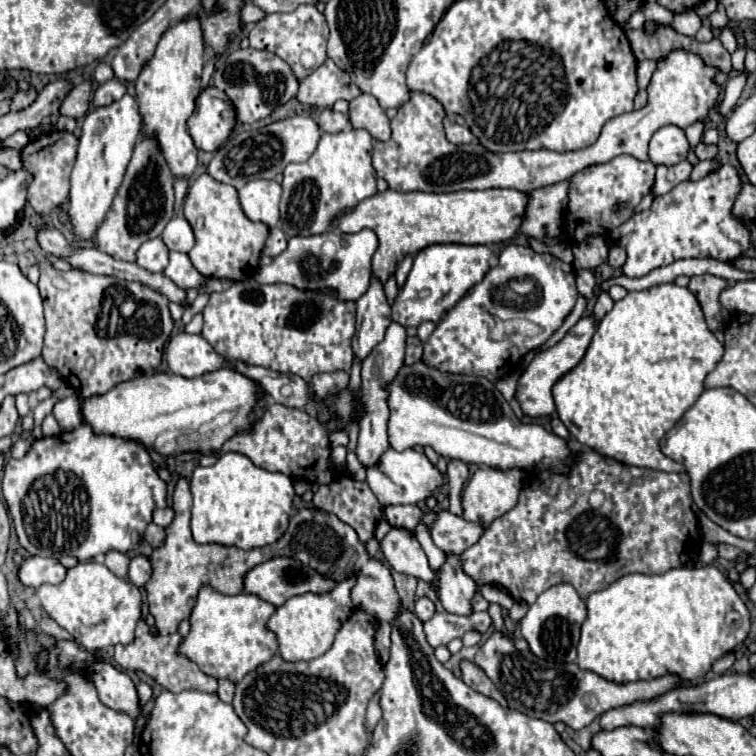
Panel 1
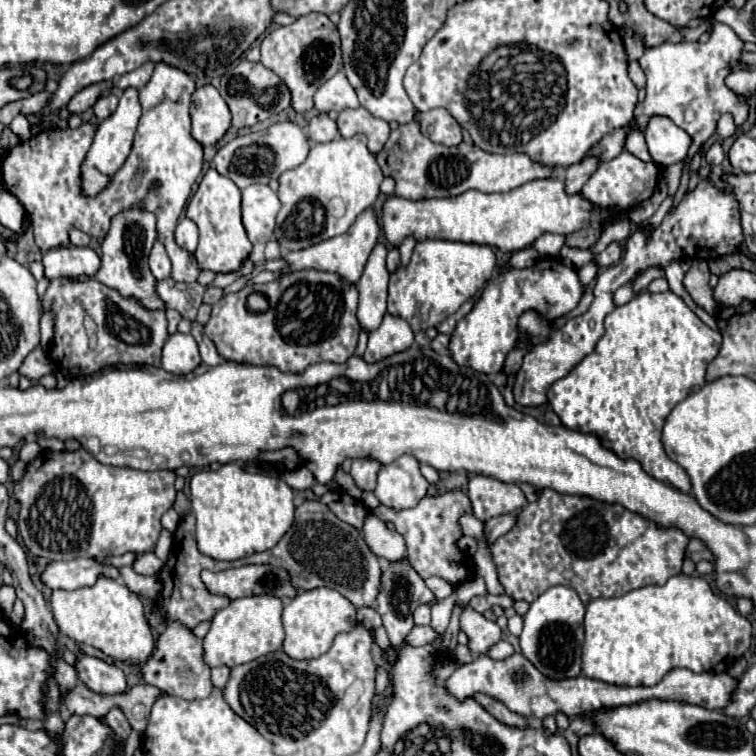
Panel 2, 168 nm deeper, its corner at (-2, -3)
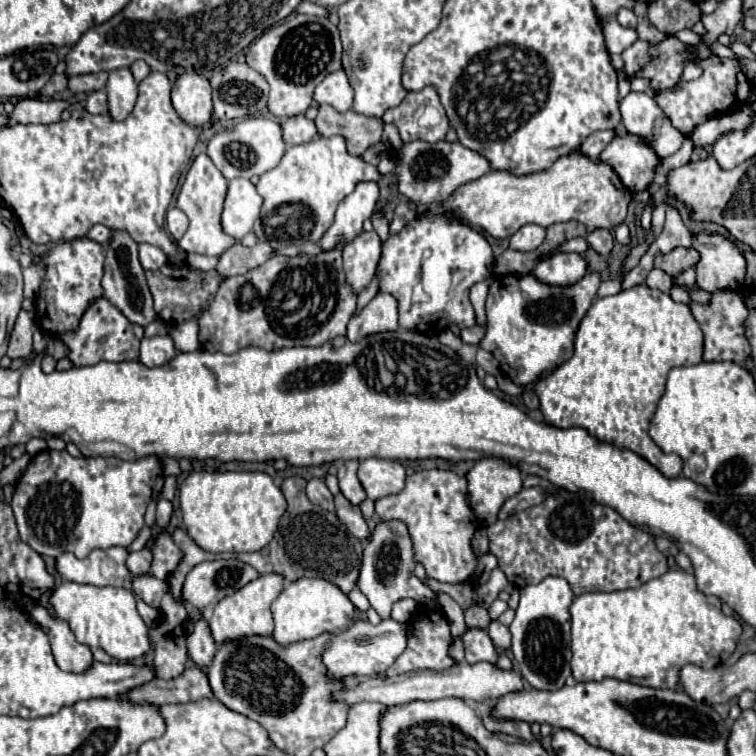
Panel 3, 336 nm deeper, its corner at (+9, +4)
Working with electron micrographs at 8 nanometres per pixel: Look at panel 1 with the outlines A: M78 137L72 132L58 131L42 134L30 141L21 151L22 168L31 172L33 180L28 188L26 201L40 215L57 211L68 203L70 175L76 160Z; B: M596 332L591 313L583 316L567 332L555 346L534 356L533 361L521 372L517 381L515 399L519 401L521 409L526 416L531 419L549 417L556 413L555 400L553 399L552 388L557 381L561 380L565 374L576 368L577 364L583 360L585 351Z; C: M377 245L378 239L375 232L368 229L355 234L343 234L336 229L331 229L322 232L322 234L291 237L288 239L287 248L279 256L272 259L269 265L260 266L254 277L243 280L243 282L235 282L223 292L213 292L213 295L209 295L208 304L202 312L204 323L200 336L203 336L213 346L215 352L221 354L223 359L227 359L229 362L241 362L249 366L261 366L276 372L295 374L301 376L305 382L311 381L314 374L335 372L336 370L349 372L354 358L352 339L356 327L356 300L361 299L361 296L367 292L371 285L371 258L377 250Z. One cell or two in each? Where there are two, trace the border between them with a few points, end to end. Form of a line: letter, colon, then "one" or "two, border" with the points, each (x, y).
A: one
B: one
C: two, border (254, 277), (263, 284), (288, 283), (302, 290), (322, 291), (343, 301), (355, 303)

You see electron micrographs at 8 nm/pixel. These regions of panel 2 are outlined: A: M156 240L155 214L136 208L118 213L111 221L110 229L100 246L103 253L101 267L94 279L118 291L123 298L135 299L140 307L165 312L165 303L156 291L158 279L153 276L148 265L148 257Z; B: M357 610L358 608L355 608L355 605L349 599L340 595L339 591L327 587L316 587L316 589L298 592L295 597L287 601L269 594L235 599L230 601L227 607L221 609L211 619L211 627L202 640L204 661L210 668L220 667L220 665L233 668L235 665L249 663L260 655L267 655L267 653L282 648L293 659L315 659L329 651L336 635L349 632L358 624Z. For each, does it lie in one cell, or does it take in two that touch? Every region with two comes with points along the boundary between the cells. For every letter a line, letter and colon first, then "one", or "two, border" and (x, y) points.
A: one
B: two, border (285, 601), (281, 611), (281, 624), (284, 632), (282, 647)

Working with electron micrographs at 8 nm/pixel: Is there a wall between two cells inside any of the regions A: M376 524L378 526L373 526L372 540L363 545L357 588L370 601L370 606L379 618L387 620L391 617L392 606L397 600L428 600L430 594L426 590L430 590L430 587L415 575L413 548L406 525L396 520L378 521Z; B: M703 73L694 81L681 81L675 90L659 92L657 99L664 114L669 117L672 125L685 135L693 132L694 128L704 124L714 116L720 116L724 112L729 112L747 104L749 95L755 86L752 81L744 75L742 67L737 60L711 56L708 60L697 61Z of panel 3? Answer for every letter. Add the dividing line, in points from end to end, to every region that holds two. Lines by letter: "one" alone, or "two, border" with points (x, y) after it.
A: one
B: one

